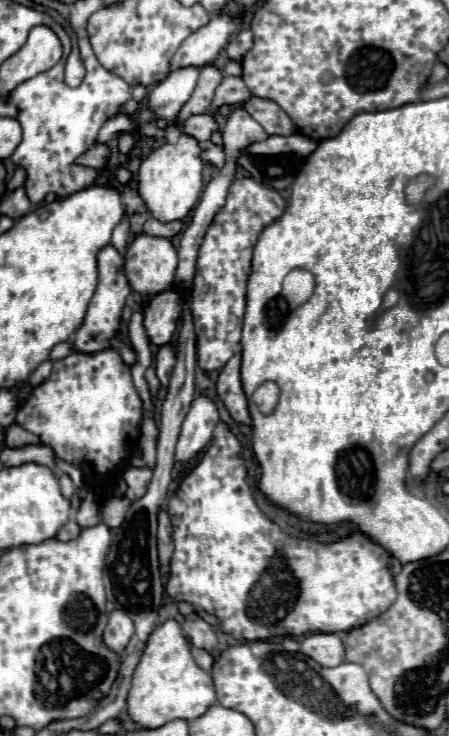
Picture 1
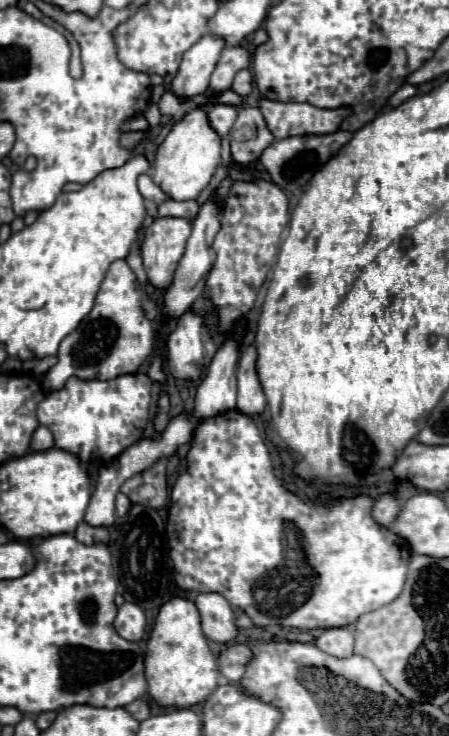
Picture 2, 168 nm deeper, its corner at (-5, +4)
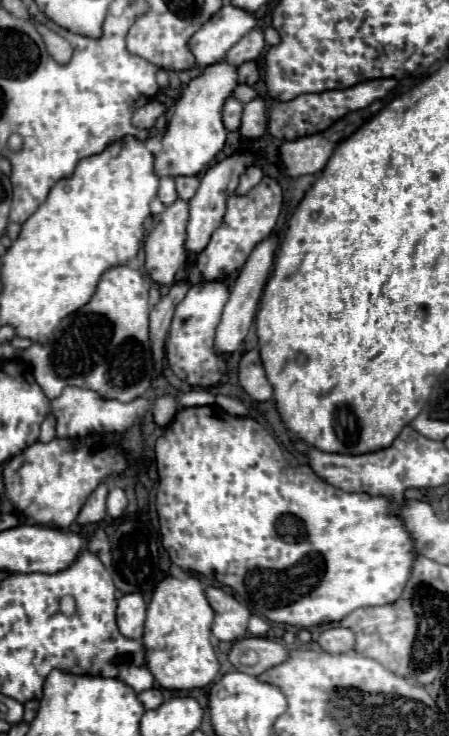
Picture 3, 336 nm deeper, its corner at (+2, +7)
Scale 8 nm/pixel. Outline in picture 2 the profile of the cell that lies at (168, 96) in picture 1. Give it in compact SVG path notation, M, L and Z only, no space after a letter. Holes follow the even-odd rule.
M203 36L181 58L179 70L171 82L169 92L181 98L193 98L207 92L211 72L219 60L225 42L219 36Z

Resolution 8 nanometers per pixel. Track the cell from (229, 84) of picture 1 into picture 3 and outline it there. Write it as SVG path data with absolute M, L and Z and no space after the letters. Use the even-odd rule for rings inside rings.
M246 61L244 65L238 67L238 77L240 77L240 83L246 83L246 85L256 85L256 81L260 79L260 67L256 61Z

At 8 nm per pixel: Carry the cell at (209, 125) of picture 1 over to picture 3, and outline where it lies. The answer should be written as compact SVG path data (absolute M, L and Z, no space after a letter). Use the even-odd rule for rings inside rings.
M230 97L224 105L224 125L228 131L236 131L242 123L242 111L244 111L244 105L236 99L236 97Z

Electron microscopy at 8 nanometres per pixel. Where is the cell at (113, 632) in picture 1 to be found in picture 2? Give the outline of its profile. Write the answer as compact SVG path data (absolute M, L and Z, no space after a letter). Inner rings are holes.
M123 604L115 618L115 630L129 642L139 642L145 634L145 614L137 604Z

